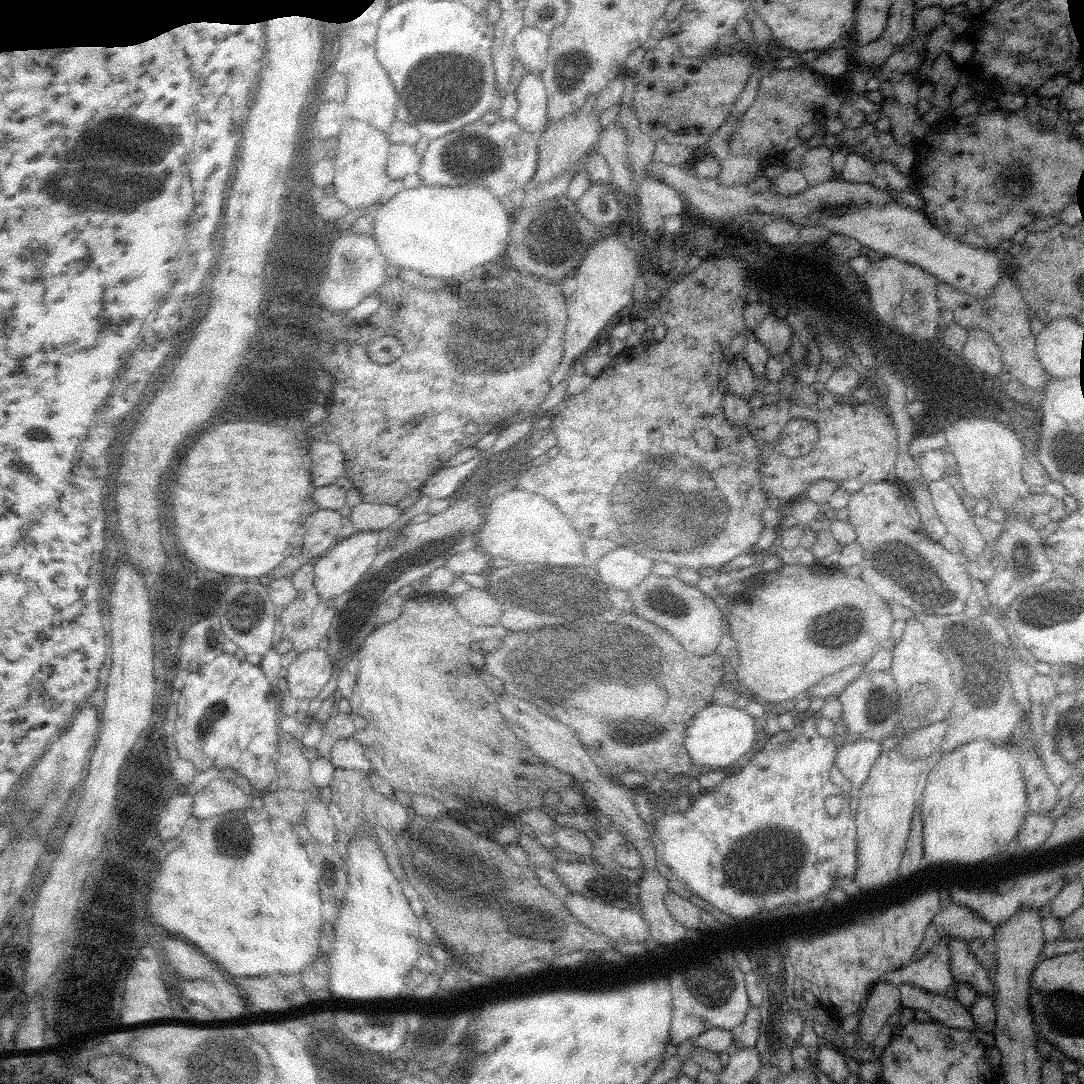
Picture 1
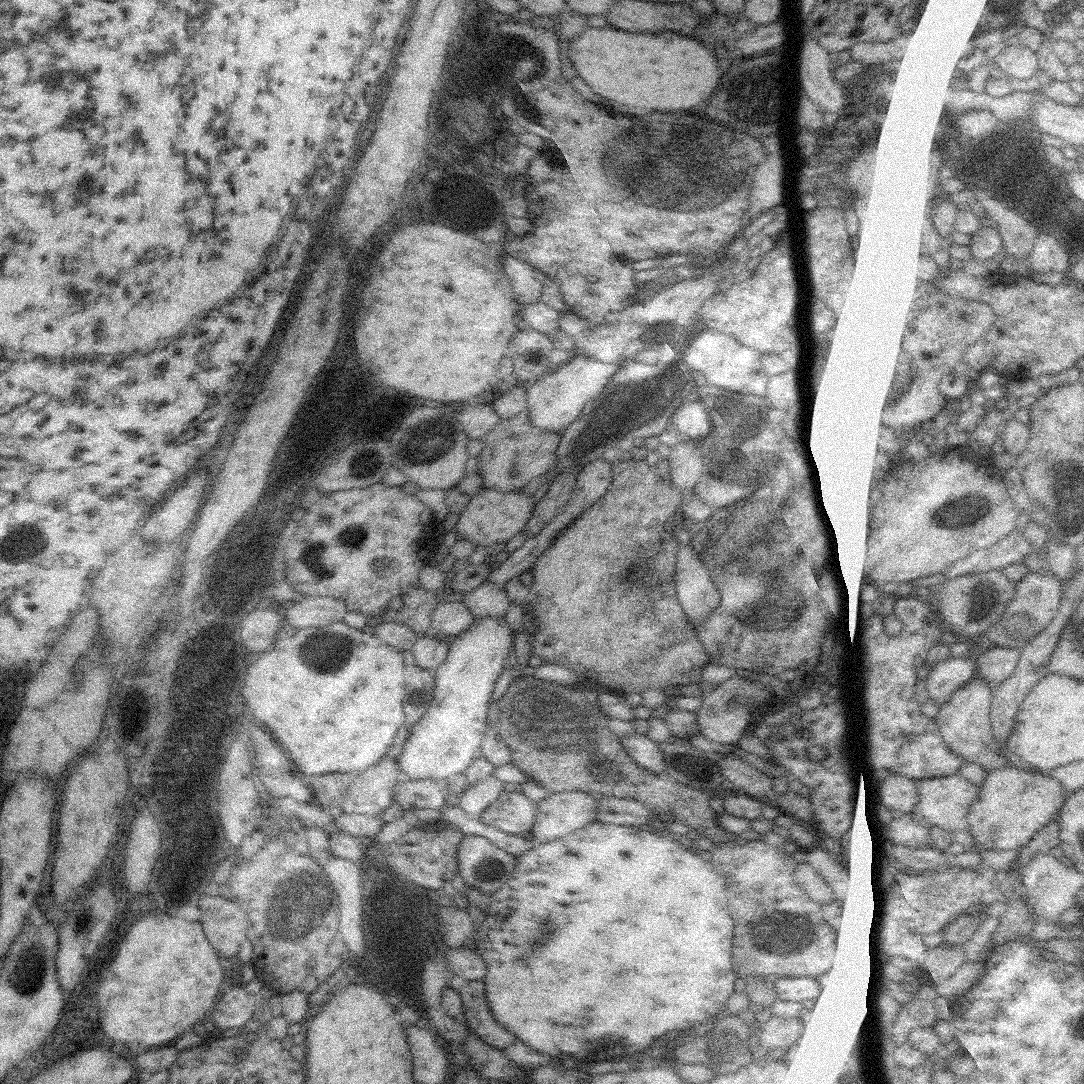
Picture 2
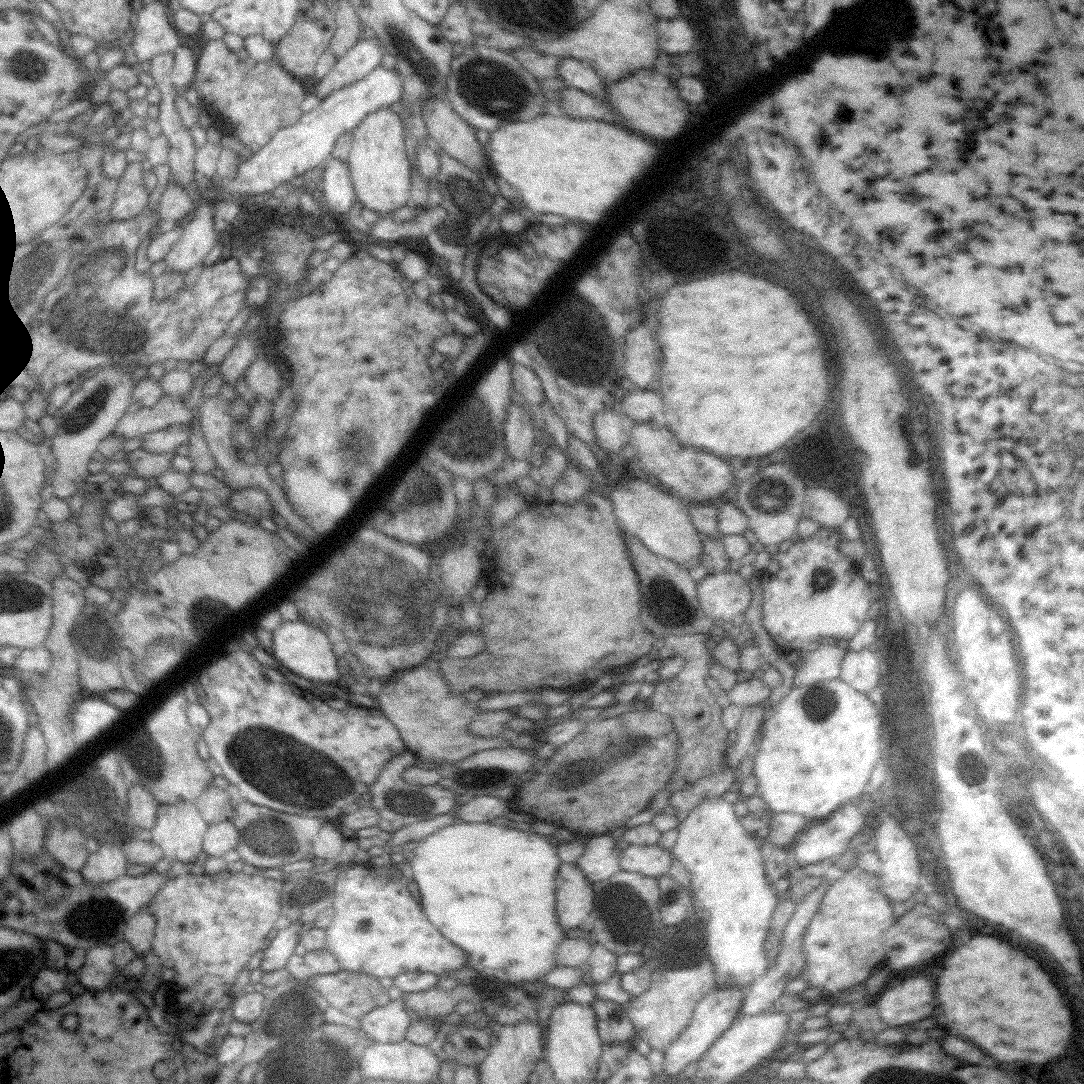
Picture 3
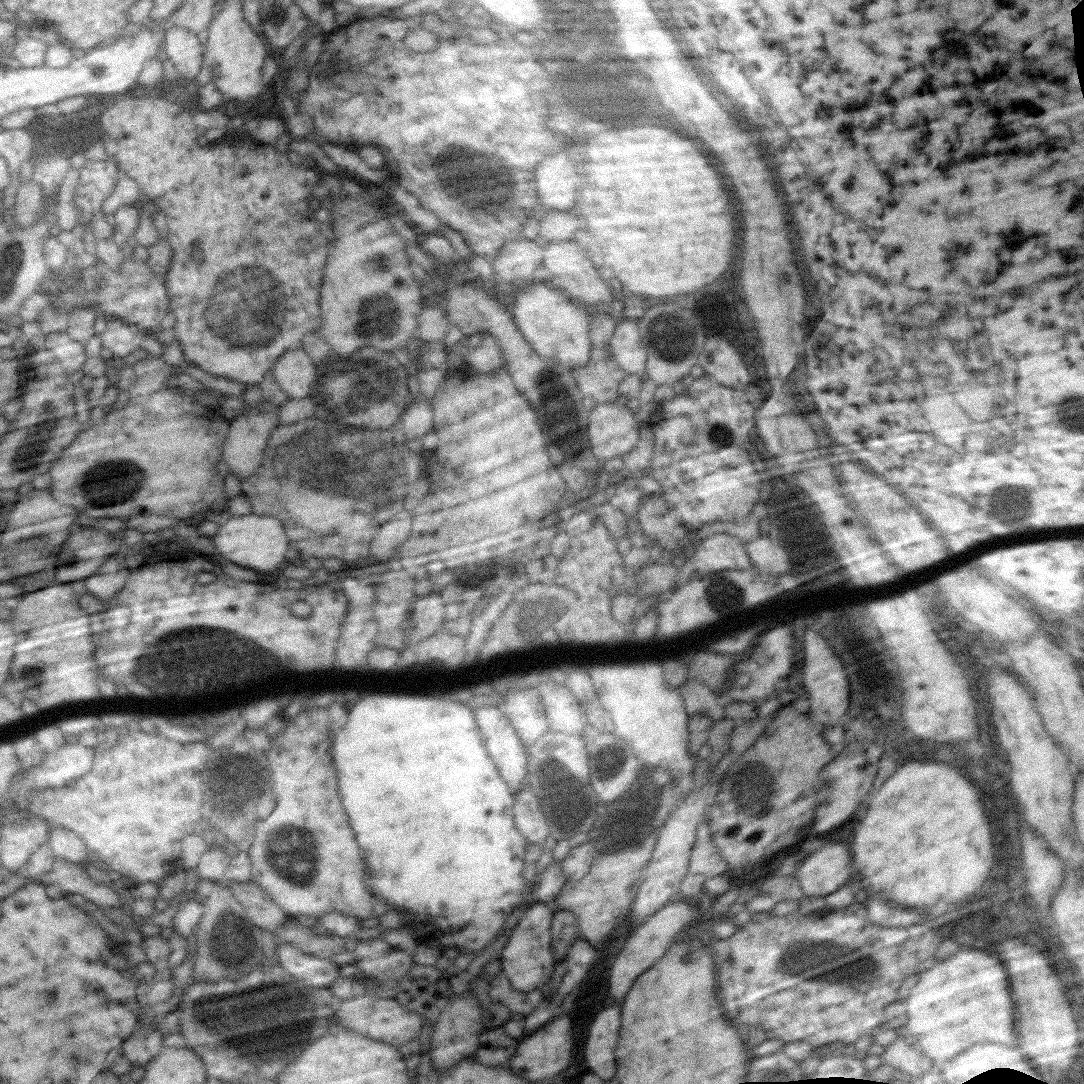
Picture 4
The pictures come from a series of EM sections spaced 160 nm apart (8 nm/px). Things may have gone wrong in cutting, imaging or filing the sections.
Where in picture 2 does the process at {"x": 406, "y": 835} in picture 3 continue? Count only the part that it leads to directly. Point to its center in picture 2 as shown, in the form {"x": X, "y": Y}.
{"x": 645, "y": 752}

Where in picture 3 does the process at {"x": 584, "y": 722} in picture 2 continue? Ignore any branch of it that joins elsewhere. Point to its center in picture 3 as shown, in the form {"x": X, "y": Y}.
{"x": 615, "y": 768}

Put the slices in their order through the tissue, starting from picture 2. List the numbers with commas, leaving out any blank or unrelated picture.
2, 1, 4, 3

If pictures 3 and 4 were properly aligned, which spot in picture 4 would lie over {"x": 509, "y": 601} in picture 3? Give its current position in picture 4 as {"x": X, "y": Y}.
{"x": 453, "y": 457}

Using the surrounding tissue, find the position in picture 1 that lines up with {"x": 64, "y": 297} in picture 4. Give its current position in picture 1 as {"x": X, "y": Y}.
{"x": 841, "y": 450}

